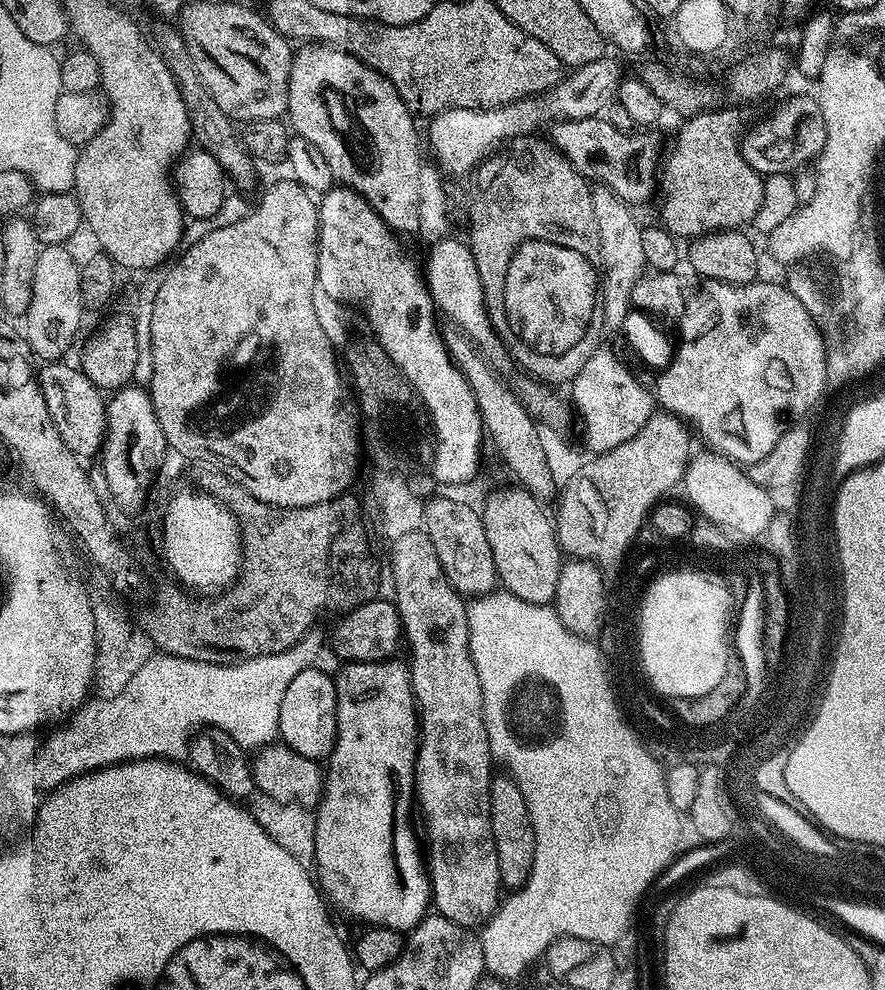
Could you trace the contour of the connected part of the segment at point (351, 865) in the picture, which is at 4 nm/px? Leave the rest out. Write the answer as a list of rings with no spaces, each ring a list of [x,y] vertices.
[[[396,658],[385,659],[380,661],[358,661],[356,663],[345,663],[344,669],[340,673],[335,673],[334,679],[336,682],[336,745],[332,751],[331,756],[326,761],[326,775],[324,777],[324,794],[320,797],[319,804],[314,809],[314,850],[316,851],[316,861],[314,865],[314,876],[318,881],[319,887],[326,893],[326,900],[329,905],[337,913],[345,912],[348,916],[353,916],[356,920],[361,920],[361,925],[364,926],[375,926],[378,928],[395,928],[397,932],[404,934],[409,930],[416,927],[425,916],[429,915],[430,912],[430,901],[432,898],[432,885],[428,882],[428,870],[425,861],[422,859],[422,844],[418,839],[418,832],[412,829],[412,812],[414,816],[414,781],[416,779],[416,750],[418,747],[418,717],[416,715],[416,699],[412,693],[412,683],[408,677],[407,667],[402,663],[401,665]]]

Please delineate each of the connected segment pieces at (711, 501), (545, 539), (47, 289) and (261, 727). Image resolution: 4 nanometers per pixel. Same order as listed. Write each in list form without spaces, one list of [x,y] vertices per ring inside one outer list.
[[[711,450],[697,451],[688,461],[688,469],[684,472],[682,489],[688,495],[687,503],[691,505],[705,521],[716,525],[719,529],[735,533],[747,532],[754,538],[765,535],[771,526],[774,513],[773,493],[762,485],[749,479],[741,465],[731,461],[727,456]]]
[[[521,486],[500,488],[488,496],[488,501],[482,507],[482,515],[486,539],[490,544],[496,567],[496,579],[502,585],[503,591],[522,598],[522,602],[531,604],[551,605],[556,599],[558,590],[558,574],[562,563],[560,544],[556,540],[556,525],[553,517],[540,509],[541,501]]]
[[[45,244],[41,247],[38,262],[34,266],[34,294],[30,294],[30,306],[26,313],[28,325],[22,328],[22,335],[27,340],[33,357],[44,362],[56,362],[67,357],[64,355],[76,340],[80,319],[86,315],[82,302],[80,264],[68,250],[62,244]]]
[[[301,642],[290,646],[285,652],[254,660],[240,660],[237,664],[211,664],[167,654],[153,654],[136,671],[134,678],[126,682],[126,686],[117,696],[96,698],[91,707],[80,712],[76,720],[72,721],[71,727],[61,733],[62,782],[73,780],[75,776],[84,776],[87,772],[96,772],[99,768],[109,768],[111,764],[125,764],[128,760],[163,758],[173,762],[183,761],[189,755],[188,728],[217,728],[245,750],[259,750],[265,744],[273,743],[280,731],[278,710],[282,710],[282,697],[286,695],[286,686],[294,682],[294,677],[303,668],[309,667],[306,645],[307,643]]]

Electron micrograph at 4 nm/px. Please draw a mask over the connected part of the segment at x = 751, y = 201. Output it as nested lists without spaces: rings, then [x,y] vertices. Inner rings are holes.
[[[713,107],[697,112],[683,121],[676,145],[667,149],[662,160],[662,180],[676,188],[668,208],[676,217],[670,231],[677,238],[695,238],[708,232],[740,230],[755,221],[762,206],[765,177],[757,173],[740,149],[745,131],[744,116],[739,107]],[[748,224],[748,225],[744,225]]]

